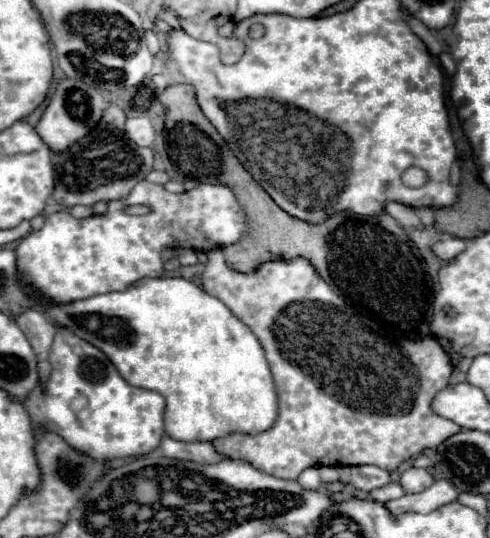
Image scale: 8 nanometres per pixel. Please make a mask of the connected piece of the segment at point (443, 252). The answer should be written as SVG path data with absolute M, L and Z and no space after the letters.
M442 234L440 236L440 242L434 246L434 252L440 260L444 262L452 262L460 252L464 252L466 248L466 240L460 240L460 238L452 238L448 234Z

